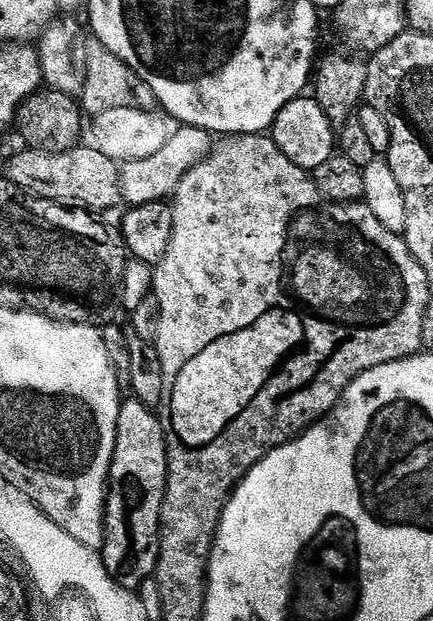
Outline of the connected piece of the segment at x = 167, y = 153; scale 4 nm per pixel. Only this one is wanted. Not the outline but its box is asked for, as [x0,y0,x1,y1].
[121,127,212,205]

